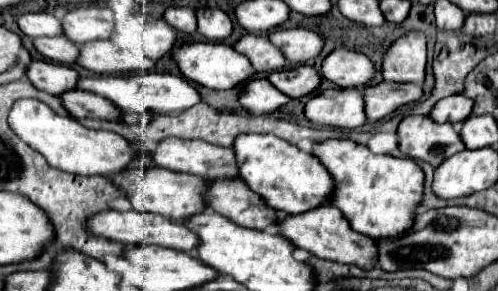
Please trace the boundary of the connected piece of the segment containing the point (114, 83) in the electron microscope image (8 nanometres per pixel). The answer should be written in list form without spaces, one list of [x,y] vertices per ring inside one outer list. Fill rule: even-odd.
[[[145,72],[145,74],[127,74],[127,76],[83,76],[77,84],[77,88],[105,96],[111,100],[117,108],[121,108],[125,114],[135,112],[153,112],[153,114],[171,114],[181,112],[197,102],[201,102],[199,92],[183,78],[173,74],[157,74],[157,72]]]

